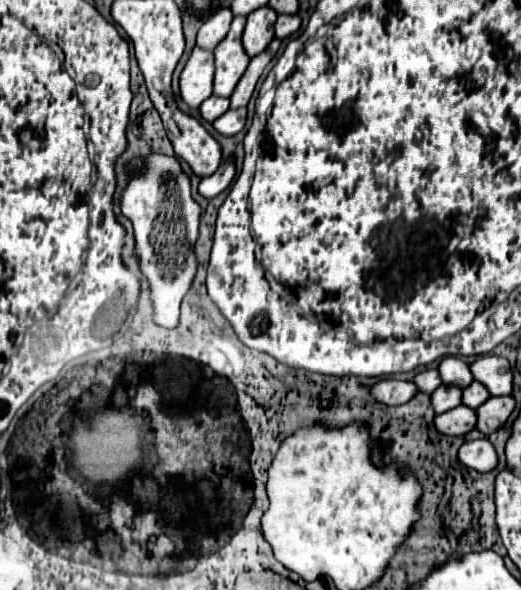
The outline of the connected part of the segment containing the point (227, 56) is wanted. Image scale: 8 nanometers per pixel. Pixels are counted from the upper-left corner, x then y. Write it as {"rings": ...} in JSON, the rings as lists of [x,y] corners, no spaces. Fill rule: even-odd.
{"rings":[[[234,17],[230,33],[214,49],[214,95],[230,97],[242,73],[246,71],[250,57],[242,47],[242,31],[246,17]]]}

